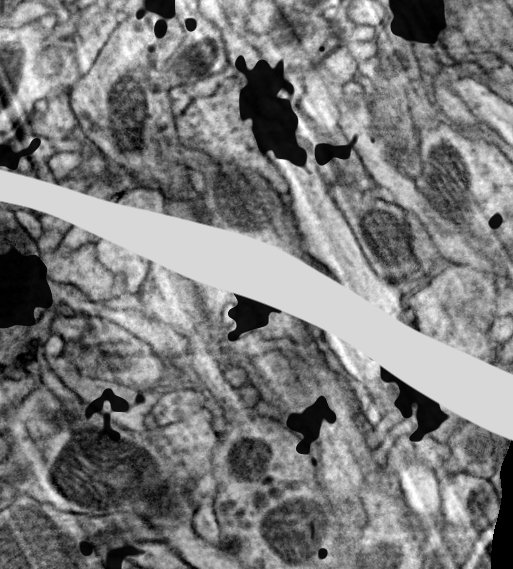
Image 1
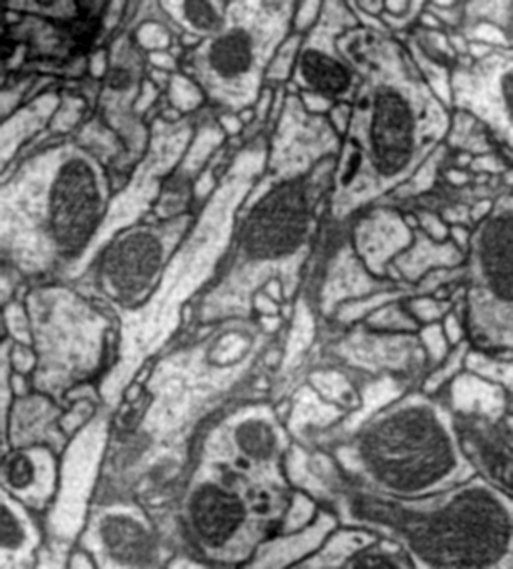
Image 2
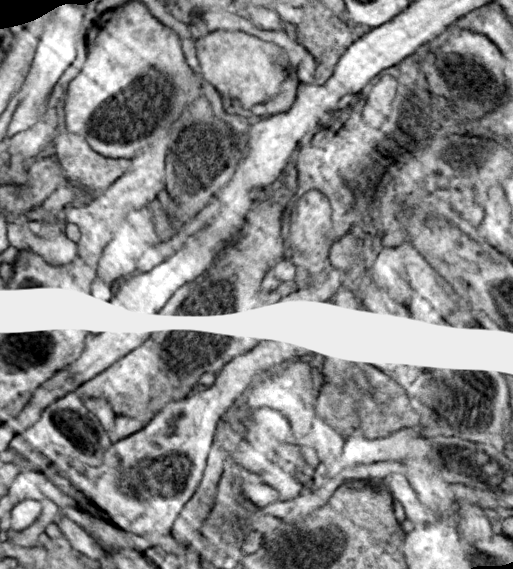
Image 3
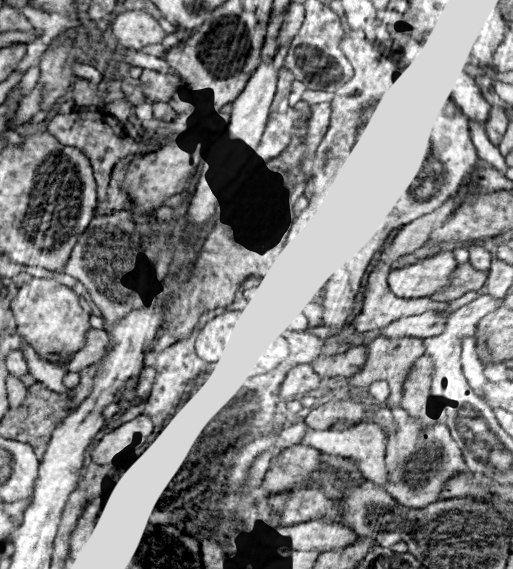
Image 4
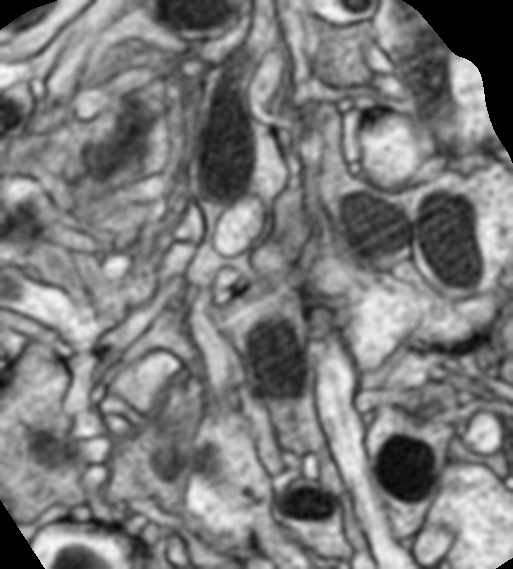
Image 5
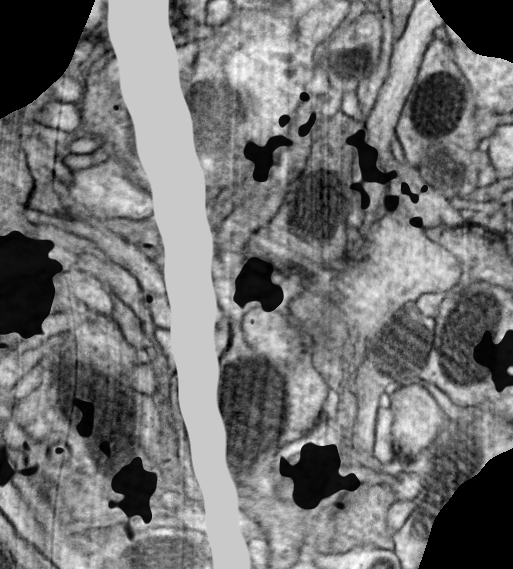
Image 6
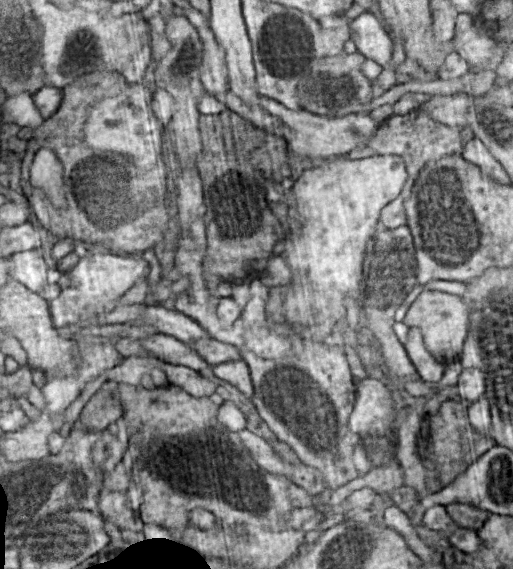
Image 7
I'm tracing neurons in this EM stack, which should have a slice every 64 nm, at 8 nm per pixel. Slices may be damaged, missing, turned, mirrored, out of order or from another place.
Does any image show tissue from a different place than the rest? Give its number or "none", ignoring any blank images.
none

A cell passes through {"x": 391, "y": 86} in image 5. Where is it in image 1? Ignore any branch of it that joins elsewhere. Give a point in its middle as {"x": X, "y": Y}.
{"x": 504, "y": 328}

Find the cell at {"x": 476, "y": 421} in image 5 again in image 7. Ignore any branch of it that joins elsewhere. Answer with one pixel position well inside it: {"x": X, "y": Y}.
{"x": 372, "y": 40}

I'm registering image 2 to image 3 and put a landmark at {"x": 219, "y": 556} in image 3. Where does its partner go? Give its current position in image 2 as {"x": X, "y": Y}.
{"x": 482, "y": 176}

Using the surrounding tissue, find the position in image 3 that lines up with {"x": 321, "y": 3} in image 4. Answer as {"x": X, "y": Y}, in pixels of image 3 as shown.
{"x": 20, "y": 452}

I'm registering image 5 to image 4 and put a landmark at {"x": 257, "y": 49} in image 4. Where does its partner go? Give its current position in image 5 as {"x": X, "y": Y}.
{"x": 373, "y": 483}

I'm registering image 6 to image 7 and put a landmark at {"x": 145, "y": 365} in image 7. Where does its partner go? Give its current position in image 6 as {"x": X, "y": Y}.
{"x": 97, "y": 288}

